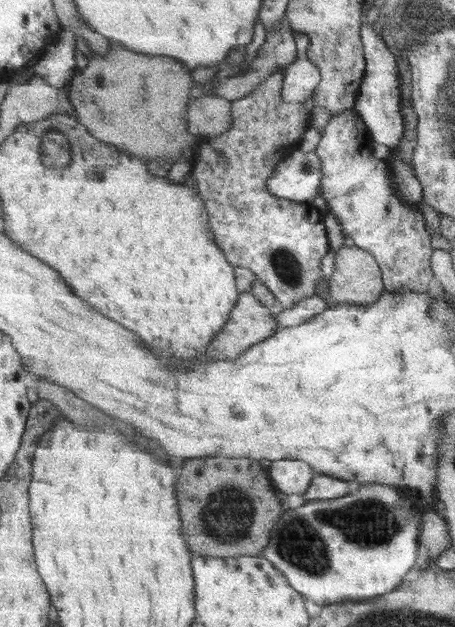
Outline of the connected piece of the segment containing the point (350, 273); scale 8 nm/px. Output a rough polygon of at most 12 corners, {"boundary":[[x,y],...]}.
{"boundary":[[342,246],[327,281],[329,308],[370,306],[383,295],[375,257]]}

